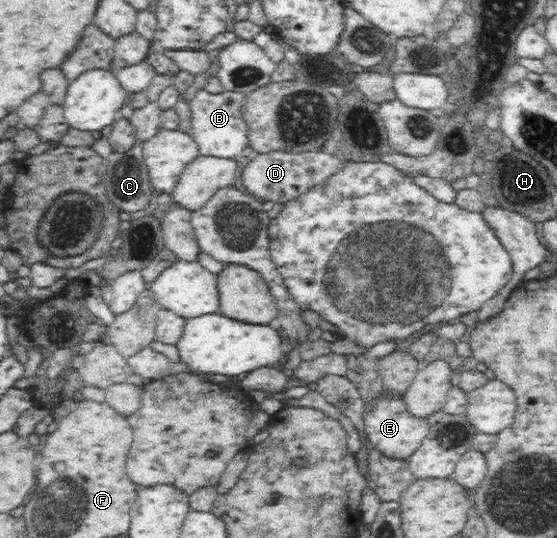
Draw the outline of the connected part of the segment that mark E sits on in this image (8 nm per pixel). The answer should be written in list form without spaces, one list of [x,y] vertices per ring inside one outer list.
[[[383,385],[383,391],[375,395],[375,401],[371,405],[364,405],[362,415],[362,431],[365,439],[374,448],[381,450],[383,454],[395,459],[407,459],[420,446],[420,443],[430,434],[430,425],[427,417],[411,414],[403,394],[391,394],[391,390]]]

